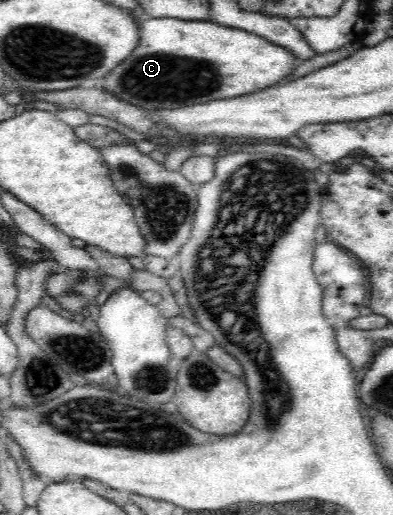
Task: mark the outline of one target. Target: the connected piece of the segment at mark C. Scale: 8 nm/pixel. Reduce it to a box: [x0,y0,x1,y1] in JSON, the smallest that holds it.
[102,17,295,112]

